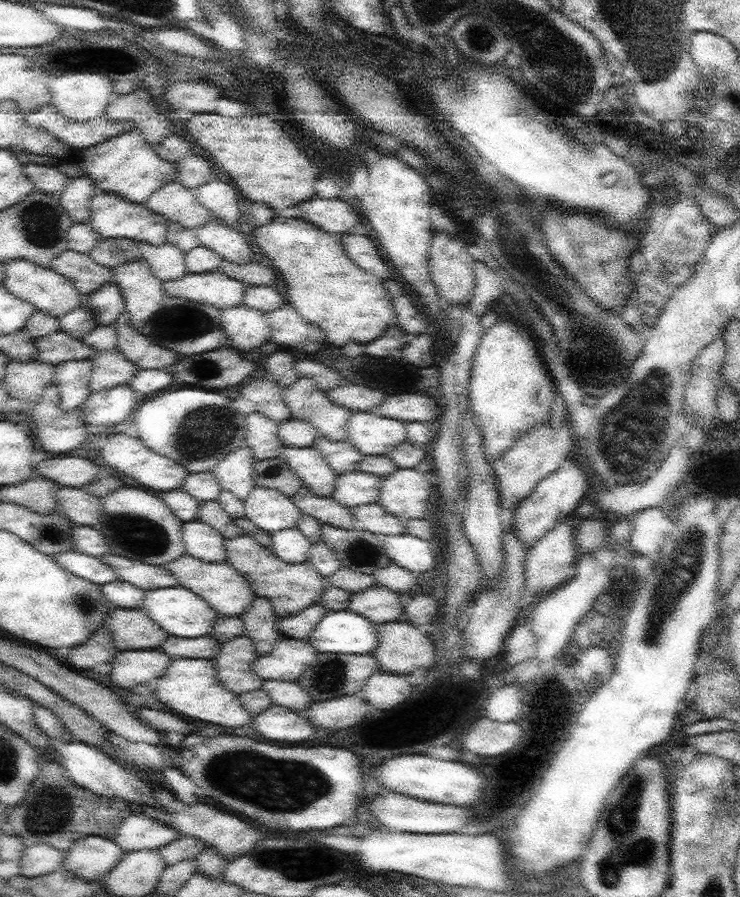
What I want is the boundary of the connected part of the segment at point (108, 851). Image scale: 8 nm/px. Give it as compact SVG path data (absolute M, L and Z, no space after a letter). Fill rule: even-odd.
M87 836L75 842L63 860L63 868L77 874L83 880L107 878L107 874L127 854L115 840L103 836Z

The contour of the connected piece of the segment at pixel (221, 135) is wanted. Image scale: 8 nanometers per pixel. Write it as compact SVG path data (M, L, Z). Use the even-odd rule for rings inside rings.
M193 114L191 120L183 126L183 134L187 138L195 138L197 146L201 146L203 152L209 152L209 160L229 174L233 184L239 188L239 194L249 198L251 202L269 204L273 210L283 210L287 206L305 204L315 196L315 182L319 180L319 166L309 162L309 158L301 152L297 142L279 126L279 122L273 116L219 116L219 114Z

